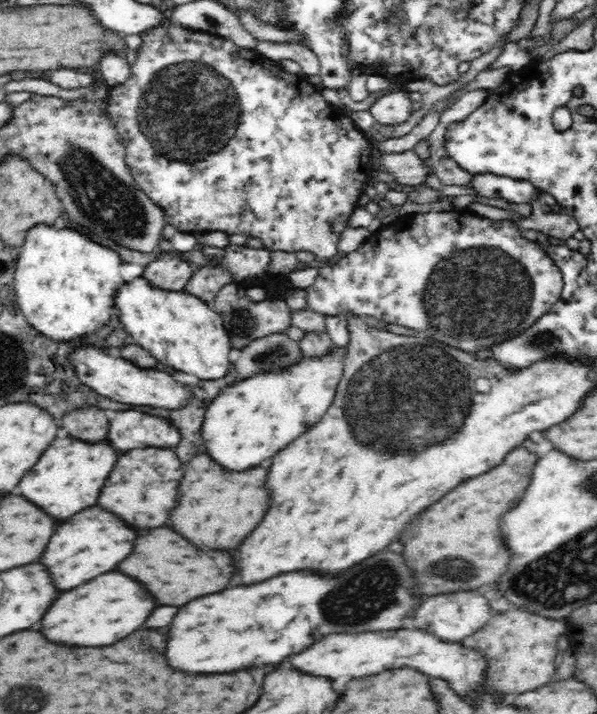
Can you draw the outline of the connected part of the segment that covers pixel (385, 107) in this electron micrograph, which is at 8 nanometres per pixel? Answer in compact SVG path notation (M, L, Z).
M409 90L392 91L386 96L378 97L369 108L369 113L380 125L397 125L408 120L412 110Z

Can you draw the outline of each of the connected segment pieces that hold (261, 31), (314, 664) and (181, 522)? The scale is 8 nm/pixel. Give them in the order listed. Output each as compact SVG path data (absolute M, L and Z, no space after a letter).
M234 11L234 15L238 16L240 23L250 34L254 34L258 40L272 41L278 43L298 43L304 44L303 36L298 31L293 29L280 29L272 24L266 24L262 20L258 20L254 14L248 14L248 12Z
M382 630L382 632L358 632L358 634L328 634L322 640L308 646L304 652L288 658L294 668L312 676L324 678L364 678L374 672L384 672L392 668L410 666L428 676L448 680L452 690L460 696L478 684L482 678L482 656L478 652L470 652L470 648L462 648L456 642L442 642L432 634L422 630Z
M194 456L184 470L178 492L180 500L170 512L170 526L200 550L230 550L242 542L266 512L266 470L222 472L206 456Z

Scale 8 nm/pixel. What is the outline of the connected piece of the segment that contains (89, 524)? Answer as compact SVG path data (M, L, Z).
M92 506L76 516L64 520L52 534L40 562L48 568L52 584L58 590L74 588L74 584L82 584L102 572L110 572L118 566L118 560L130 552L130 544L134 544L136 532L130 530L122 520L118 520L114 514Z

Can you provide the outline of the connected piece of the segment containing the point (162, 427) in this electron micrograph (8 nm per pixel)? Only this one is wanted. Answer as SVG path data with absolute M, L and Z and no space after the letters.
M124 410L116 412L116 416L110 420L108 440L112 448L124 452L132 448L170 448L180 442L178 430L156 416L142 414L138 410Z

